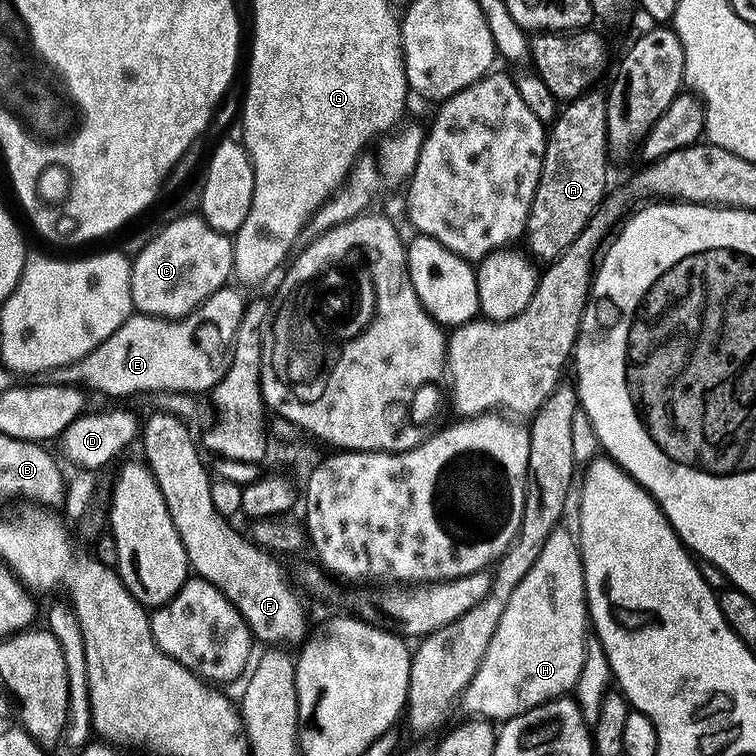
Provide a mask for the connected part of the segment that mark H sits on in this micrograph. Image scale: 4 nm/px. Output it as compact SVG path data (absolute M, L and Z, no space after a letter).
M561 526L553 530L548 539L550 547L542 550L538 562L530 566L530 574L526 574L526 578L518 582L514 594L510 594L510 602L499 618L486 654L461 696L460 708L466 712L465 715L496 722L496 712L500 712L500 722L503 722L575 689L578 670L582 670L584 661L584 641L590 632L590 617L588 601L584 599L584 567L580 545L577 537L573 533L571 536L566 528Z

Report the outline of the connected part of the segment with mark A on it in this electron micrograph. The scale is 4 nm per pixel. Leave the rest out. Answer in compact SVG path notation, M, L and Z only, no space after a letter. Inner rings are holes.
M589 90L576 100L567 101L547 129L542 174L538 178L538 190L534 190L532 212L528 215L526 229L527 251L537 261L557 260L571 246L574 238L582 234L609 191L608 101L603 91L596 91Z

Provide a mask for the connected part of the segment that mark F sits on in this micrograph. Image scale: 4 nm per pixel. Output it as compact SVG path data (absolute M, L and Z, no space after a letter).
M156 410L151 414L153 416L148 421L145 419L142 424L142 440L144 436L142 460L154 474L158 488L162 490L162 498L166 498L166 510L170 510L170 518L174 518L174 530L178 530L182 546L186 546L189 569L199 579L214 585L227 600L232 602L259 643L261 640L264 646L303 645L310 632L308 620L304 617L304 600L292 589L283 566L276 561L279 559L272 552L253 543L247 535L244 537L242 533L235 532L228 525L231 524L229 517L214 510L214 502L210 499L213 477L210 475L209 465L207 468L203 458L200 457L201 449L198 447L197 437L196 440L192 437L193 429L169 412Z

